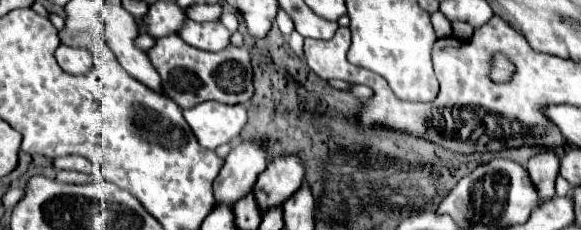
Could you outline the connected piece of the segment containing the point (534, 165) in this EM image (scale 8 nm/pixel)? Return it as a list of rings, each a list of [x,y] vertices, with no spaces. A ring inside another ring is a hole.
[[[553,152],[537,154],[535,158],[529,160],[527,172],[537,188],[539,204],[543,204],[545,200],[551,200],[555,196],[555,178],[559,174],[559,158]]]

